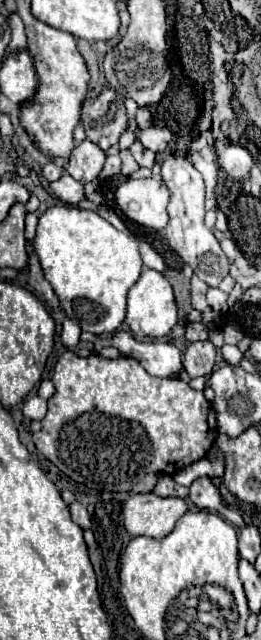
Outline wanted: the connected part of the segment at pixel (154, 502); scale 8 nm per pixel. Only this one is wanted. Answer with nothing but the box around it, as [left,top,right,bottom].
[124,492,186,538]

